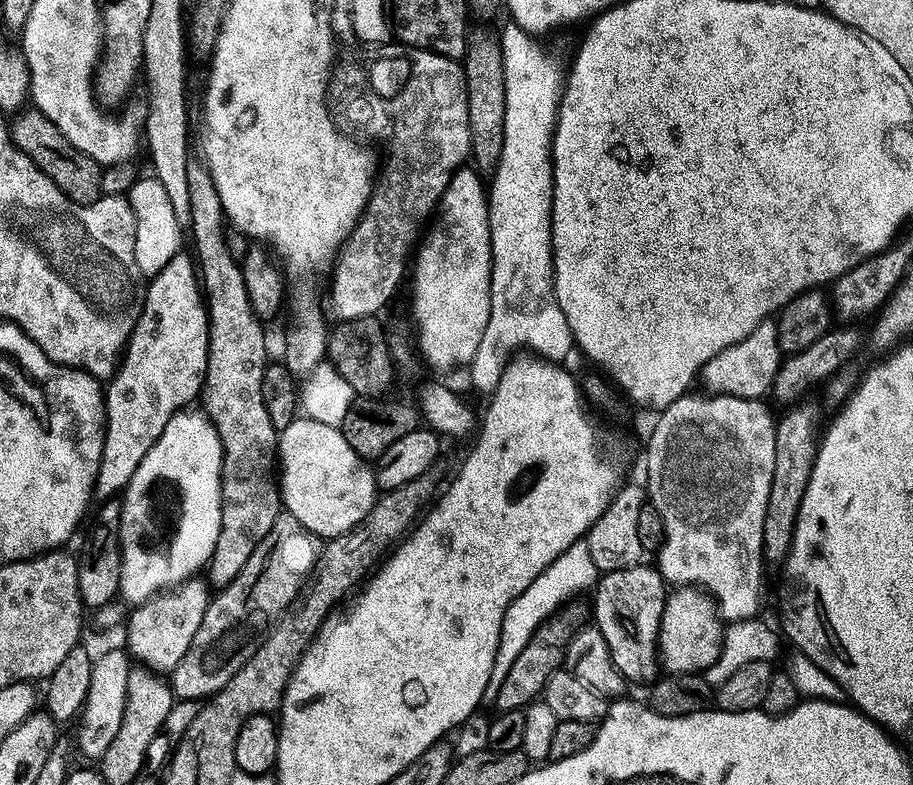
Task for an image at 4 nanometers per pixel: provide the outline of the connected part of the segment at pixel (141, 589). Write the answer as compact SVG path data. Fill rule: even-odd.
M177 411L164 427L163 434L152 443L152 448L142 458L138 470L128 477L128 485L122 489L124 501L120 504L120 528L118 543L122 570L118 596L125 605L139 606L148 603L157 594L171 590L185 580L191 580L196 572L212 559L222 524L220 510L220 467L224 451L218 434L203 411Z

